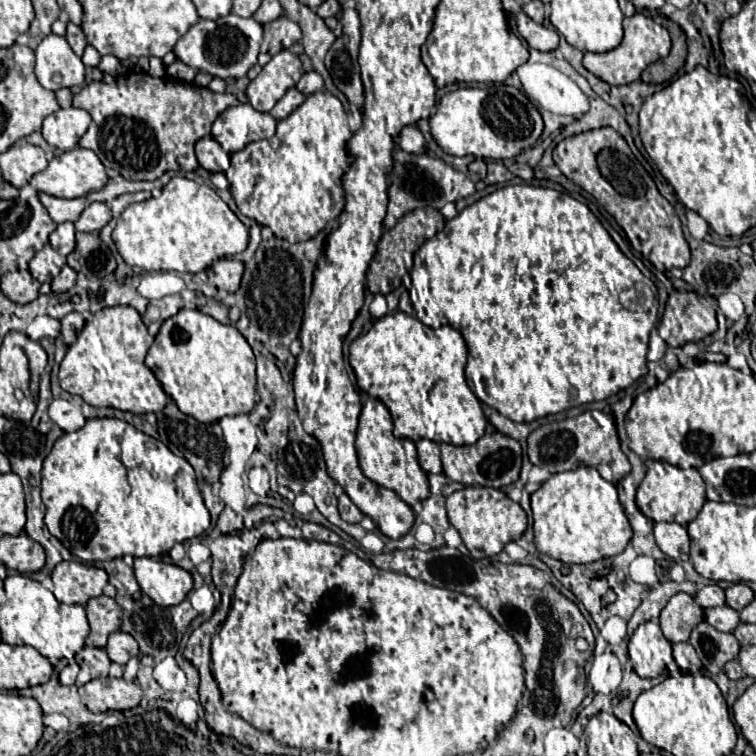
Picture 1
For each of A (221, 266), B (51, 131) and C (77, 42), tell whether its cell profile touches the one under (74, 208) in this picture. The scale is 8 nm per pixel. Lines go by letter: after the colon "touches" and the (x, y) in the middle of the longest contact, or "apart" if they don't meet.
A: apart
B: apart
C: apart

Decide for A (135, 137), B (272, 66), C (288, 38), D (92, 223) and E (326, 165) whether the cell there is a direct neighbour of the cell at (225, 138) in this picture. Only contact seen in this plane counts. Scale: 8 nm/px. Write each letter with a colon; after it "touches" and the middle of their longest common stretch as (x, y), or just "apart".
A: touches (220, 114)
B: touches (257, 109)
C: apart
D: apart
E: touches (257, 140)

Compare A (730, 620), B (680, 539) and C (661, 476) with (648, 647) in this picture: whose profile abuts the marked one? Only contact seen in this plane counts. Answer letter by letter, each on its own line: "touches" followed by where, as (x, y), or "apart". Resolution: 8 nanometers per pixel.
A: apart
B: apart
C: apart

